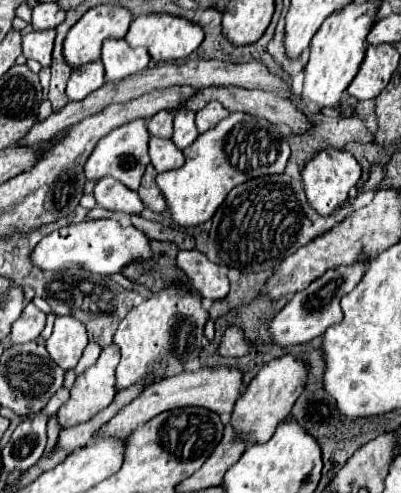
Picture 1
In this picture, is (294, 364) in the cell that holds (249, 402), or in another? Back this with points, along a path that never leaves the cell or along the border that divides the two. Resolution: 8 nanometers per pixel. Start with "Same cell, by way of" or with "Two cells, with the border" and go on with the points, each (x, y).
Same cell, by way of (268, 403), (272, 396)

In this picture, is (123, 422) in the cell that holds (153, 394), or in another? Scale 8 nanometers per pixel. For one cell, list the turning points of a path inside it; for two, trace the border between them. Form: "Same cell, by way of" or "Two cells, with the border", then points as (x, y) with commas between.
Same cell, by way of (145, 414)

